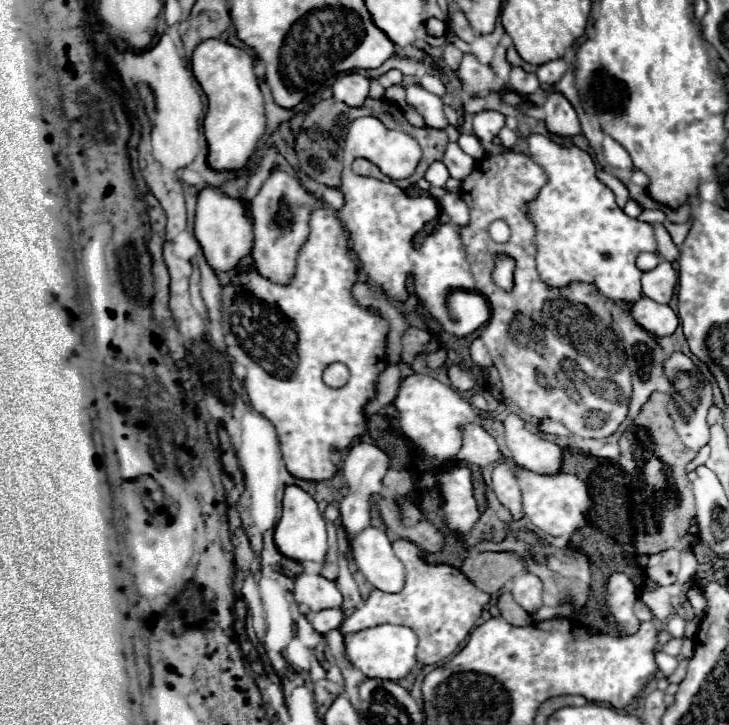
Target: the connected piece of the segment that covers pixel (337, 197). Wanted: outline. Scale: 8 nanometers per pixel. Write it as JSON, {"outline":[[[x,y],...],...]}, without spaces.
{"outline":[[[324,188],[322,200],[324,200],[328,206],[332,206],[334,210],[340,210],[340,208],[344,206],[344,196],[342,196],[342,192],[336,190],[336,188]]]}

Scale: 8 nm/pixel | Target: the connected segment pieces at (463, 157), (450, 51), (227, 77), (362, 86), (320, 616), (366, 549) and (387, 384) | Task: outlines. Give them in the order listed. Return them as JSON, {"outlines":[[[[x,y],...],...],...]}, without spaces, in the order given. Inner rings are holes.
{"outlines":[[[[448,144],[442,162],[448,168],[450,176],[456,180],[464,180],[476,168],[476,160],[470,158],[468,154],[464,154],[458,144]]],[[[448,44],[448,46],[444,48],[444,62],[446,62],[452,70],[456,70],[456,68],[460,66],[460,60],[462,60],[462,52],[460,52],[454,44]]],[[[204,40],[196,46],[192,54],[192,72],[196,80],[200,82],[206,98],[208,98],[208,110],[204,116],[204,136],[208,142],[208,166],[212,170],[242,170],[246,168],[250,156],[254,154],[260,138],[266,132],[266,114],[264,114],[264,100],[262,92],[258,88],[256,76],[254,76],[254,60],[244,50],[230,46],[222,40]]],[[[356,72],[344,74],[334,82],[334,98],[344,102],[346,106],[360,108],[364,104],[364,100],[368,98],[368,86],[370,86],[368,78],[360,76]]],[[[330,608],[330,610],[322,610],[322,612],[308,612],[306,618],[318,634],[328,634],[330,630],[334,630],[342,624],[344,614],[340,608]]],[[[366,528],[352,542],[352,558],[366,580],[382,592],[396,594],[404,588],[404,564],[394,556],[388,536],[378,528]]],[[[390,364],[390,366],[380,374],[378,388],[376,388],[376,396],[374,396],[374,400],[368,402],[366,410],[382,410],[386,404],[390,404],[390,402],[396,398],[396,394],[398,394],[400,382],[402,382],[400,368],[398,368],[396,364]]]]}

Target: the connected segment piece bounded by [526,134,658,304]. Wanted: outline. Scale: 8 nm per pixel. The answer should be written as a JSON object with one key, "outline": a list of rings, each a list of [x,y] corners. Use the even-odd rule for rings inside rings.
{"outline":[[[540,134],[528,136],[528,146],[530,146],[530,156],[534,158],[534,162],[538,162],[548,174],[548,184],[540,190],[538,198],[526,206],[530,220],[534,220],[536,224],[536,244],[538,244],[536,262],[538,262],[540,278],[548,286],[556,286],[556,288],[582,280],[582,282],[594,284],[610,300],[616,300],[616,302],[622,300],[626,304],[634,304],[634,300],[642,296],[642,286],[640,286],[642,272],[634,264],[636,256],[640,252],[656,252],[658,248],[652,224],[638,222],[636,218],[626,216],[616,206],[612,190],[596,178],[594,160],[580,148],[576,146],[564,148]]]}

